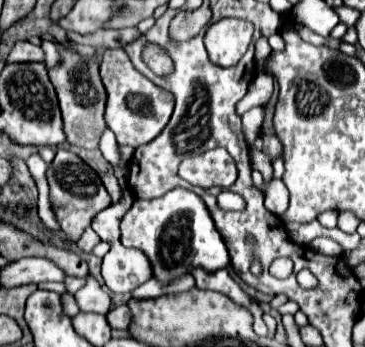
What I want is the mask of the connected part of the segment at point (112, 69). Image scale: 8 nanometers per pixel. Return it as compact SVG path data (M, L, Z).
M105 50L101 60L101 76L107 88L107 126L115 132L119 144L143 146L151 142L167 126L173 114L173 94L155 86L141 72L137 72L125 50Z

